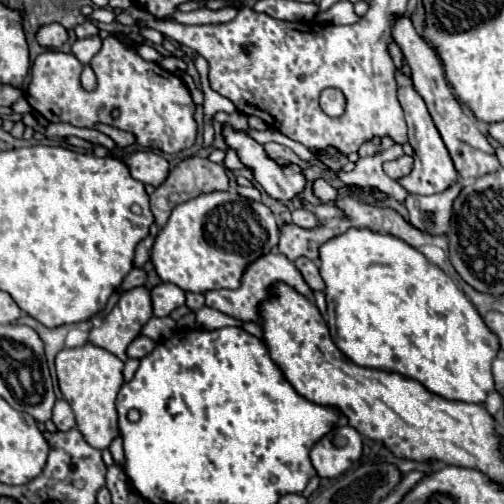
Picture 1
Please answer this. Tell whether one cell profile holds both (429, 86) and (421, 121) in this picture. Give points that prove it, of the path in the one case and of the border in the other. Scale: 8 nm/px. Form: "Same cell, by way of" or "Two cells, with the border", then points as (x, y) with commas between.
Two cells, with the border (411, 75), (413, 87), (424, 99), (428, 112), (430, 112), (432, 120), (435, 121), (436, 128), (450, 153), (459, 178)

